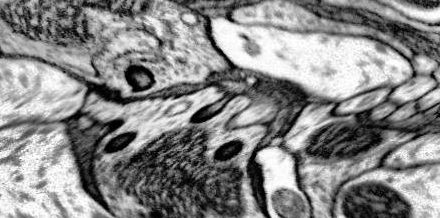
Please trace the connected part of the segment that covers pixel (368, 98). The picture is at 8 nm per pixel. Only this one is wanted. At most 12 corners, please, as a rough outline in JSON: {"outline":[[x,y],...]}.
{"outline":[[377,88],[337,104],[335,114],[365,114],[387,102],[391,88]]}

